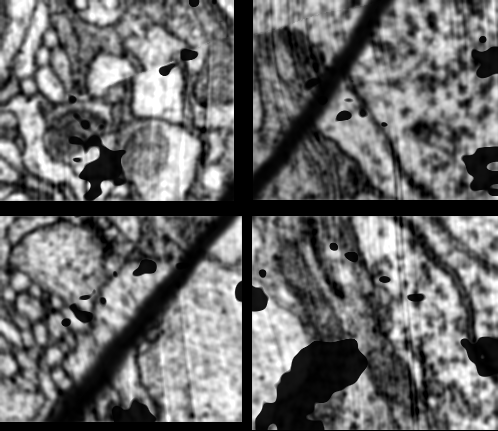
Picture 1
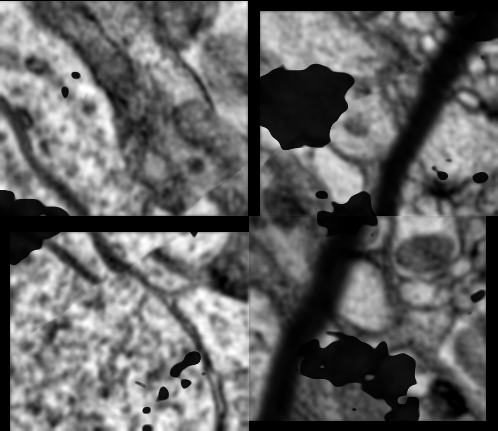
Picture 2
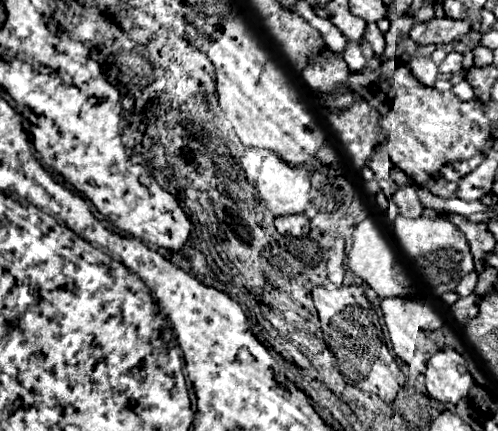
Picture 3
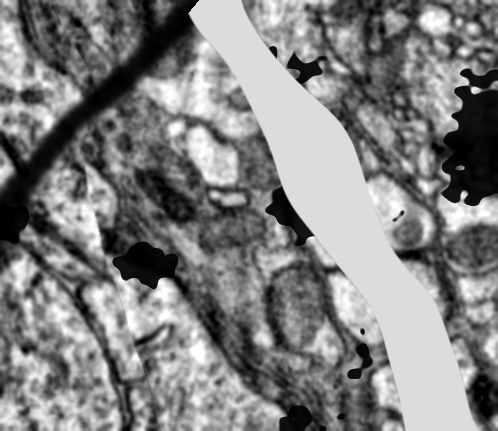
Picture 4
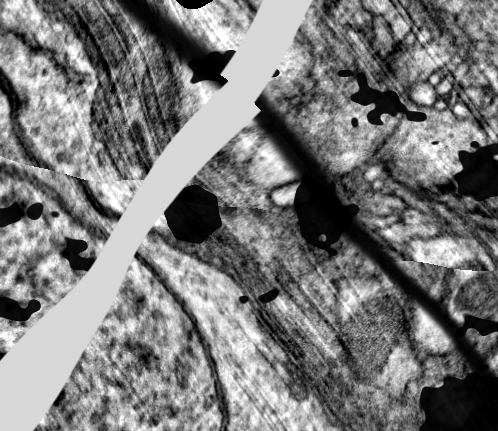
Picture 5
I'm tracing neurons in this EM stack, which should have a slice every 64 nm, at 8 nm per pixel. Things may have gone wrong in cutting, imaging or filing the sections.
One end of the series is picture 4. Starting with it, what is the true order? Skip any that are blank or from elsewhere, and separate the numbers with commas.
4, 2, 3, 5, 1

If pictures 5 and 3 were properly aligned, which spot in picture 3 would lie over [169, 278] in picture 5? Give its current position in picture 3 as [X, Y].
[157, 291]

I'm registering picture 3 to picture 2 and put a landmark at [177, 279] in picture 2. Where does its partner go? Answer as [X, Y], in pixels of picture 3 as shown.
[162, 271]

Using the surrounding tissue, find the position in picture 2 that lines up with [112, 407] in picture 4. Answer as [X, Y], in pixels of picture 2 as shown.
[206, 395]

